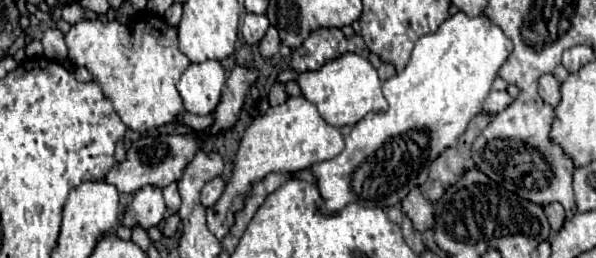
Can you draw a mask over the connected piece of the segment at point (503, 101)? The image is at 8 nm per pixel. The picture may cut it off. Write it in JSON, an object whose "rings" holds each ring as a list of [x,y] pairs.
{"rings":[[[491,92],[487,98],[485,98],[485,102],[483,102],[483,114],[497,114],[497,112],[501,112],[501,110],[505,110],[509,104],[511,104],[511,96],[507,94],[507,92]]]}

